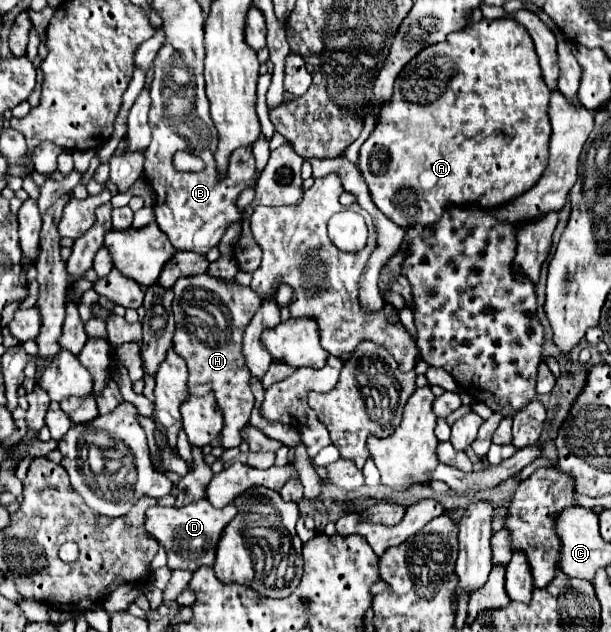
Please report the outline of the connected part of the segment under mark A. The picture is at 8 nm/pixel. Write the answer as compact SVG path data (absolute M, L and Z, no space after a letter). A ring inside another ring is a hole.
M482 18L476 24L468 24L462 30L448 34L448 40L444 44L438 42L438 44L426 46L424 50L420 50L420 54L416 54L416 58L412 58L412 62L396 78L392 98L382 106L376 128L372 130L372 134L360 148L358 164L360 164L360 172L366 180L366 184L370 188L374 204L398 226L410 228L414 224L428 226L428 224L434 224L436 220L440 220L442 210L448 202L454 202L458 206L478 202L482 208L494 208L500 204L508 204L510 200L528 192L536 184L536 180L542 178L542 174L548 166L548 142L550 142L548 98L550 98L550 90L544 86L544 78L540 78L540 64L538 64L538 56L534 52L534 42L532 42L530 34L526 32L526 28L520 26L518 22L514 22L512 18L498 18L498 20ZM420 60L424 62L424 68L418 64Z

